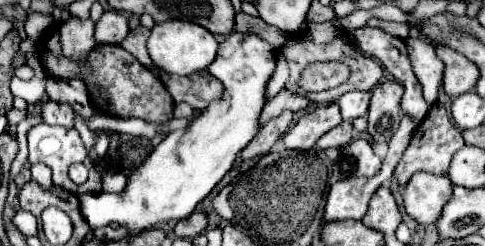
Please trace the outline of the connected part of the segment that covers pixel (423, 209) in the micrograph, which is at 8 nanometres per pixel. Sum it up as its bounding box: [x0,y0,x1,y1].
[404,172,452,224]

